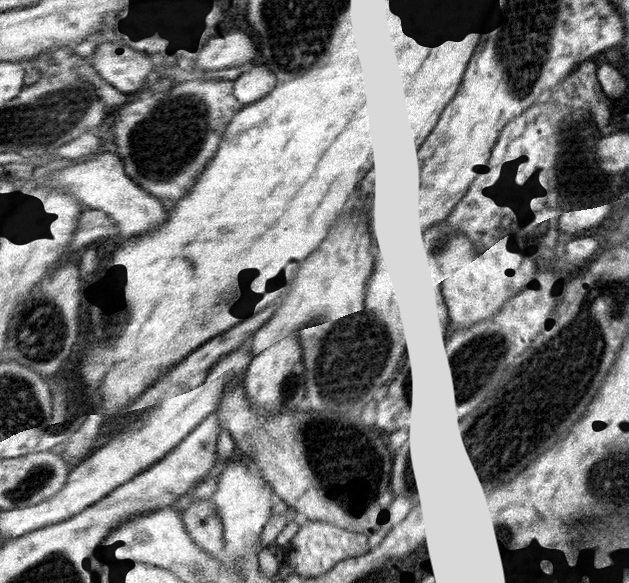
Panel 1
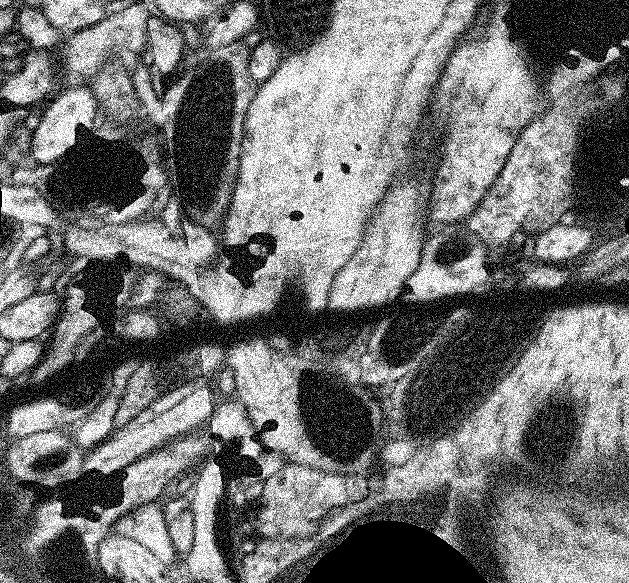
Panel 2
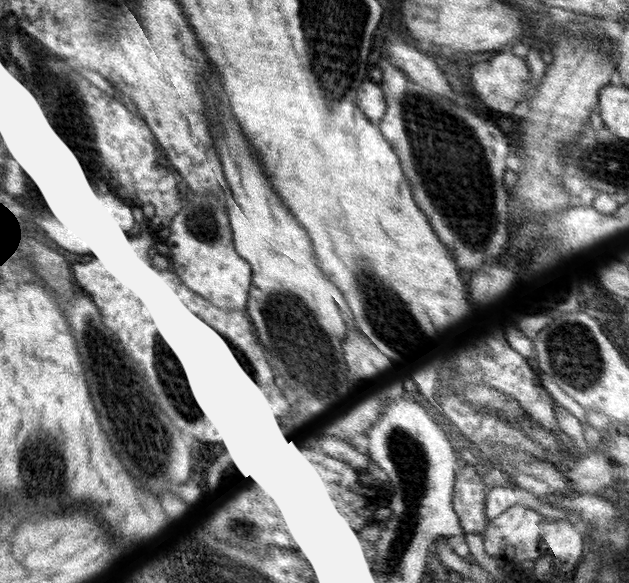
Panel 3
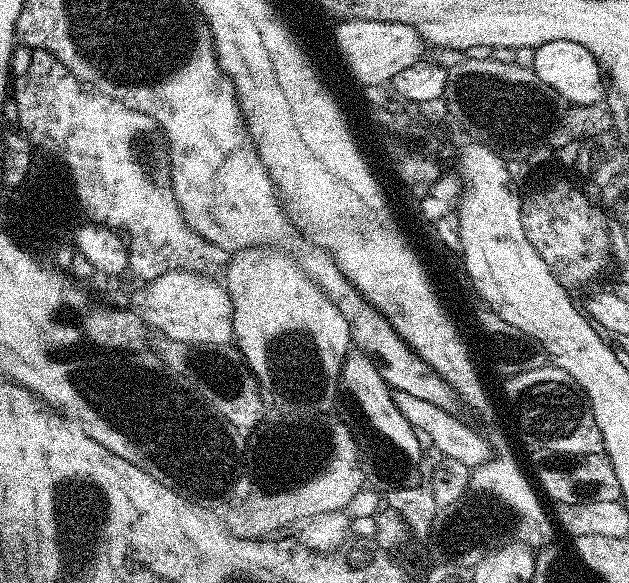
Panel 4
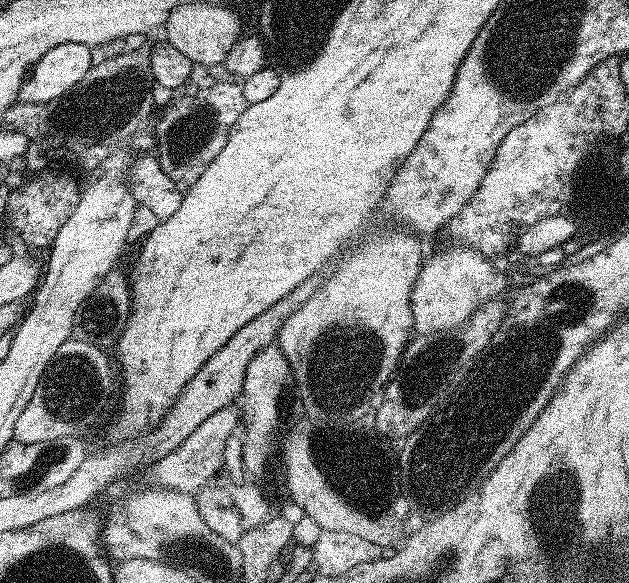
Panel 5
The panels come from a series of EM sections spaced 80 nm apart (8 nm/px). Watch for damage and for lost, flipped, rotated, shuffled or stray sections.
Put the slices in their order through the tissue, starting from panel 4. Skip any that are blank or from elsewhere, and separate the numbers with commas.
4, 5, 1, 2, 3

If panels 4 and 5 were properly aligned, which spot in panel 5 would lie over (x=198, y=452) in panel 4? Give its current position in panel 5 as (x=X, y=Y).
(x=441, y=461)

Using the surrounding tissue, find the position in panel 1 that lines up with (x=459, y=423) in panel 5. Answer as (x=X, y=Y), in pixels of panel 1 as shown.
(x=506, y=416)

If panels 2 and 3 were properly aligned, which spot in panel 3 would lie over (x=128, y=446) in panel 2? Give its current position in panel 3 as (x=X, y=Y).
(x=535, y=435)

